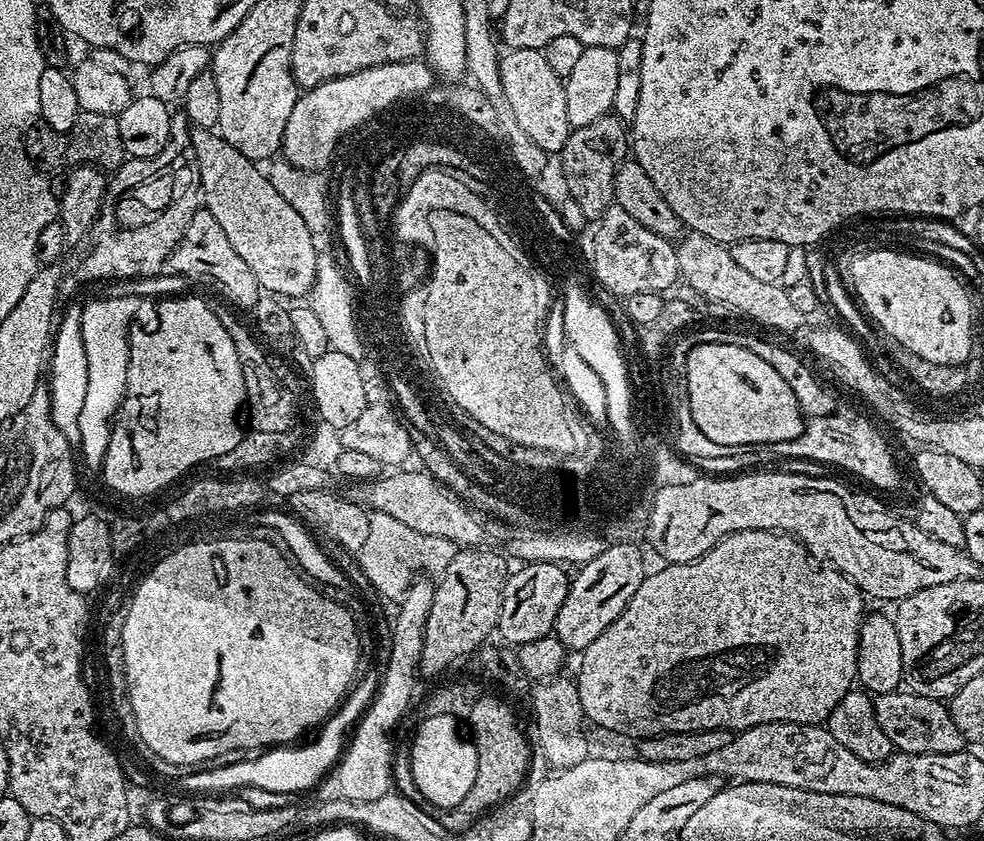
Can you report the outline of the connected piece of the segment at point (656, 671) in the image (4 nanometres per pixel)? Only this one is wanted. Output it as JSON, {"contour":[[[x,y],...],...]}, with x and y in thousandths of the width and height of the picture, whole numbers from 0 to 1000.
{"contour":[[[754,630],[742,635],[712,663],[700,671],[675,671],[668,680],[660,679],[654,686],[652,697],[644,702],[644,711],[600,763],[600,768],[588,776],[589,800],[583,804],[587,830],[591,835],[591,844],[599,857],[602,856],[610,866],[619,866],[622,870],[635,870],[638,875],[653,878],[668,875],[678,870],[712,870],[727,866],[755,868],[774,863],[783,859],[807,859],[808,861],[836,862],[848,839],[862,823],[867,822],[872,805],[872,763],[874,746],[878,742],[880,710],[867,690],[861,690],[855,680],[840,673],[830,673],[821,655],[805,637],[796,633],[779,633],[778,630]]]}

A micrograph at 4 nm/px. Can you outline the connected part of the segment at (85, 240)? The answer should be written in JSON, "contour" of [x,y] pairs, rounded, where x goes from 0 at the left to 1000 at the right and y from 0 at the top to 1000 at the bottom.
{"contour":[[[179,131],[175,133],[175,140],[173,145],[173,164],[170,166],[169,174],[166,175],[161,183],[155,188],[140,188],[135,190],[133,188],[127,189],[124,199],[118,201],[113,206],[112,213],[109,215],[106,229],[106,238],[102,244],[101,254],[98,257],[96,265],[89,271],[89,276],[86,281],[82,282],[68,301],[64,315],[63,325],[61,329],[61,350],[68,354],[74,353],[73,351],[77,345],[81,344],[87,338],[93,335],[100,335],[102,333],[130,333],[132,331],[150,331],[161,325],[164,319],[170,315],[171,306],[174,304],[176,297],[179,295],[181,288],[184,287],[185,278],[188,276],[189,270],[193,266],[193,260],[196,259],[197,253],[203,246],[204,232],[203,232],[203,209],[202,209],[202,195],[197,178],[197,174],[194,166],[194,147],[191,146],[191,138],[185,131]]]}

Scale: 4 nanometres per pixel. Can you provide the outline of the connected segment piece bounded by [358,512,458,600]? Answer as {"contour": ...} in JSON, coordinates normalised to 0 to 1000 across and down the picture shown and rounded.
{"contour":[[[378,609],[376,616],[375,636],[364,659],[364,665],[375,696],[392,711],[408,712],[421,692],[423,687],[421,680],[424,674],[429,683],[451,680],[465,654],[465,649],[456,641],[429,636],[394,611]]]}

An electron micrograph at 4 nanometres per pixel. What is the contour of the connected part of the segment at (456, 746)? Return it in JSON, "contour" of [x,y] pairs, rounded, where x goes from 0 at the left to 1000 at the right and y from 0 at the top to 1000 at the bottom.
{"contour":[[[442,851],[426,857],[423,876],[419,880],[419,927],[423,937],[436,951],[439,961],[460,961],[478,944],[478,935],[482,935],[482,920],[486,920],[486,897],[484,888],[475,874],[467,872],[464,853]]]}

